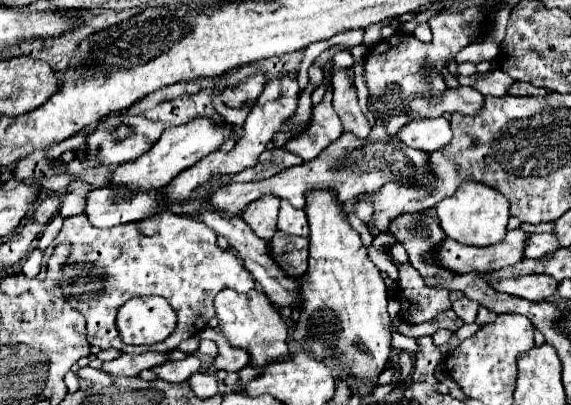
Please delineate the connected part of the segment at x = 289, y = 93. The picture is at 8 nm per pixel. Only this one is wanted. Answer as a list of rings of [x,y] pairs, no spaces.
[[[281,74],[281,78],[271,80],[263,94],[259,96],[255,108],[249,112],[245,124],[243,124],[243,138],[235,144],[235,148],[231,152],[213,152],[209,156],[205,156],[203,160],[199,160],[195,166],[187,168],[185,172],[181,172],[179,176],[175,176],[175,180],[169,184],[169,200],[173,200],[173,204],[181,204],[181,200],[187,200],[191,196],[191,192],[205,184],[207,180],[211,180],[215,174],[237,174],[245,168],[251,168],[251,164],[257,164],[257,156],[265,150],[267,142],[273,138],[273,134],[277,132],[277,128],[281,128],[281,124],[295,114],[297,108],[297,98],[299,98],[299,84],[295,80],[295,74]]]

